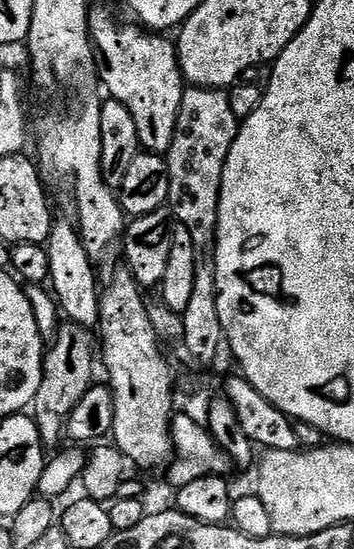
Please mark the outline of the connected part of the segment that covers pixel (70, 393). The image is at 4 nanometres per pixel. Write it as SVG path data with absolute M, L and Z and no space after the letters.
M60 324L55 332L55 340L50 342L46 350L41 387L37 387L37 395L33 402L33 416L44 446L51 447L59 440L64 440L68 419L73 415L77 403L85 399L96 380L95 365L97 369L97 345L92 334L80 325Z

